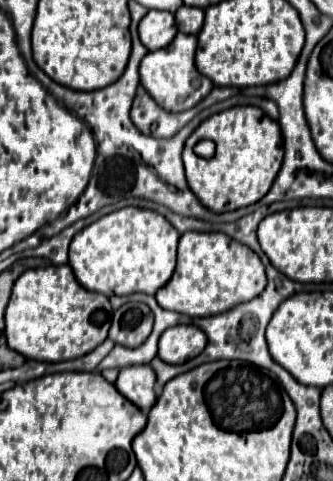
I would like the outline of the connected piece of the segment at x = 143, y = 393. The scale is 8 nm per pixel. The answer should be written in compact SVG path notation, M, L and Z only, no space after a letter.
M133 364L119 370L115 386L125 398L137 404L143 410L143 414L147 414L157 400L153 390L155 382L157 382L157 374L149 364Z

